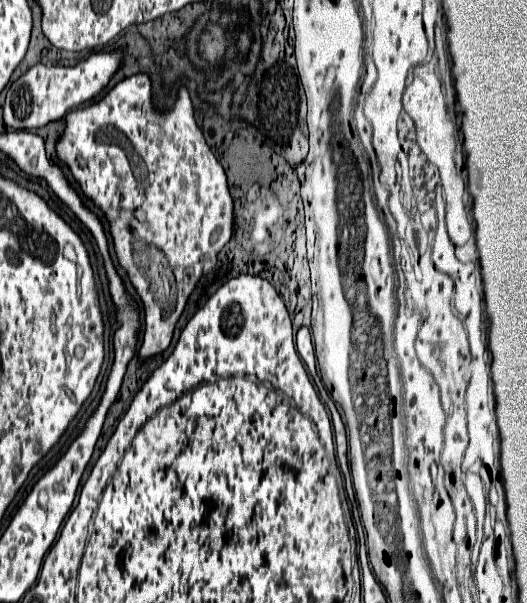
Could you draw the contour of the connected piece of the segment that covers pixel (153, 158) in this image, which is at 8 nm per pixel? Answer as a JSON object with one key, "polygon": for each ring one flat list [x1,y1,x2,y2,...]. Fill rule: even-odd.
{"polygon":[[134,74,124,78,102,100,66,116,66,130,56,146,56,152,58,158,72,170,72,176,80,184,82,192,104,210,116,244,118,262,126,268,130,282,144,302,144,340,138,352,138,360,164,352,172,342,172,332,186,306,186,300,204,272,202,264,206,264,208,272,216,264,218,252,234,232,234,204,228,192,226,174,196,124,188,90,182,86,178,90,176,104,160,112,152,100,152,80,148,74],[158,250,166,256,168,266,176,278,176,306,168,316,162,314,162,308,152,294,150,276,156,272]]}

